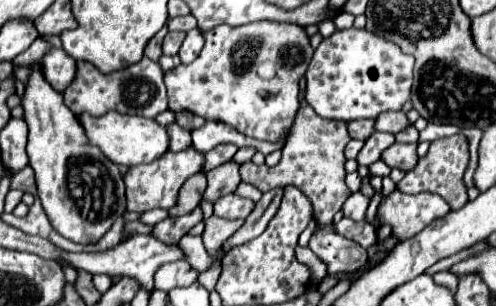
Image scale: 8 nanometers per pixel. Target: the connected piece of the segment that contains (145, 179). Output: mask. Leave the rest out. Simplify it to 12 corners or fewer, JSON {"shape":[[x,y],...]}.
{"shape":[[194,147],[130,167],[128,211],[170,209],[200,171]]}

